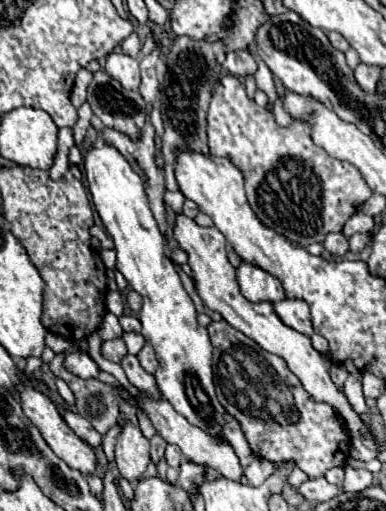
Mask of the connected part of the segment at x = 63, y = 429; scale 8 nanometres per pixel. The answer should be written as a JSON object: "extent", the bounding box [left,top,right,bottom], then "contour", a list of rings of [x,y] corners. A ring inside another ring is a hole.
{"extent":[19,386,97,474],"contour":[[[25,386],[25,388],[19,392],[19,400],[21,400],[21,408],[23,408],[25,416],[27,416],[27,418],[31,420],[31,424],[43,434],[45,442],[49,444],[49,448],[51,448],[61,460],[65,460],[69,468],[75,468],[75,470],[79,470],[79,472],[83,472],[83,474],[91,474],[91,472],[95,470],[95,464],[97,464],[97,462],[95,462],[95,452],[93,452],[93,448],[91,448],[87,442],[83,442],[83,440],[65,424],[65,420],[61,418],[57,406],[51,402],[51,398],[49,398],[47,394],[39,392],[39,390],[33,388],[33,386]]]}

